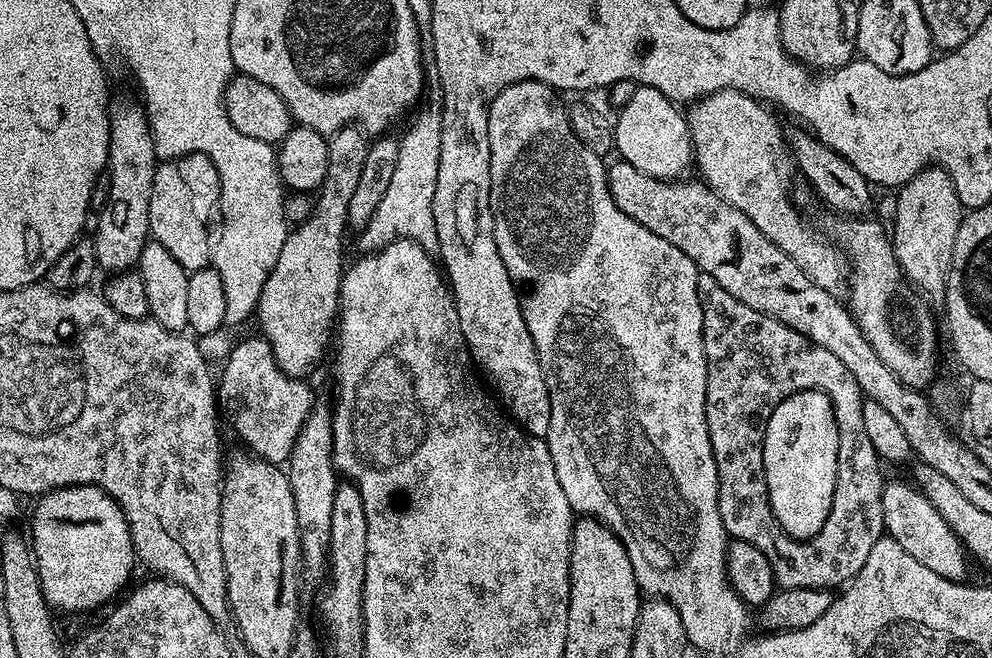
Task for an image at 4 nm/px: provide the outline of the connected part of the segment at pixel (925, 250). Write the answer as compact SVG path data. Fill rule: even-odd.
M929 166L914 179L905 182L895 196L896 217L890 223L890 239L904 276L913 289L929 301L943 301L948 286L948 271L952 268L958 226L966 215L958 190L944 168Z

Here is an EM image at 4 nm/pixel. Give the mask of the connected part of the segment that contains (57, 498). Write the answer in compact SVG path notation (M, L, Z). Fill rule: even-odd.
M81 484L44 493L35 504L30 542L49 607L86 612L112 599L136 567L128 520L116 500L101 488Z

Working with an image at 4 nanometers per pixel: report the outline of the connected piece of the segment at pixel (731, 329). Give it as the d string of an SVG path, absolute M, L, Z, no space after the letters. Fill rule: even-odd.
M701 272L698 278L698 302L702 302L702 314L704 315L704 349L706 350L706 358L708 359L706 420L708 422L708 429L710 430L710 446L714 454L714 462L718 466L718 482L720 483L720 489L718 490L718 510L722 514L724 529L726 529L732 540L745 540L746 542L750 542L754 546L758 546L758 550L762 550L762 554L766 554L766 558L772 563L774 578L780 588L826 588L832 590L835 589L835 584L840 584L839 586L847 585L852 577L858 574L858 570L862 570L862 566L866 562L866 557L870 555L870 549L874 547L874 542L878 542L878 538L885 535L884 515L882 514L882 494L884 493L886 477L884 477L883 470L880 469L882 459L879 453L876 452L873 443L870 442L870 437L865 429L865 417L862 415L862 410L866 397L860 391L858 382L854 382L854 374L850 374L850 370L846 370L846 366L842 366L842 362L838 362L838 358L834 358L834 354L830 354L830 350L818 346L810 337L798 334L798 330L794 330L790 326L786 326L766 314L758 314L758 310L750 310L750 306L746 306L746 302L738 302L738 298L734 298L734 294L726 294L726 290L722 290L722 286L718 286L718 282L714 278L710 278L710 274L706 274L705 272ZM806 390L825 392L832 400L832 405L836 411L836 425L838 426L838 474L836 475L836 485L834 486L834 498L830 506L830 514L826 518L822 530L808 540L795 540L792 536L787 536L782 530L782 526L776 520L776 516L772 512L772 507L768 501L768 487L766 486L766 474L764 473L764 439L766 438L766 426L770 422L770 414L774 414L774 410L789 394L805 392Z

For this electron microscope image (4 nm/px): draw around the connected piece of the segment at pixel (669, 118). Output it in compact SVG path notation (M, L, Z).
M636 86L630 100L619 109L618 114L620 117L614 120L614 148L619 159L630 162L630 166L638 166L638 170L642 170L654 178L669 182L683 177L680 175L688 167L690 169L693 167L692 135L688 129L685 113L673 101L667 100L656 88Z

